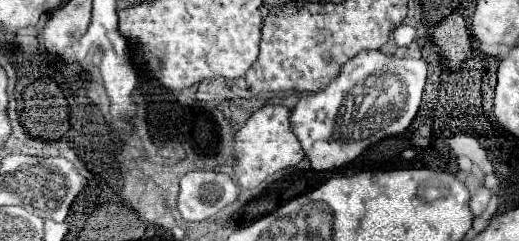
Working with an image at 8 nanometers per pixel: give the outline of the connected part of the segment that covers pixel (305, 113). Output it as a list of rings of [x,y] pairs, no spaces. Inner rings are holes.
[[[361,50],[341,68],[341,74],[319,92],[303,94],[291,110],[291,130],[305,158],[317,172],[341,168],[371,144],[405,132],[423,98],[427,82],[425,60],[395,58],[379,50]],[[365,100],[365,102],[363,102]]]

